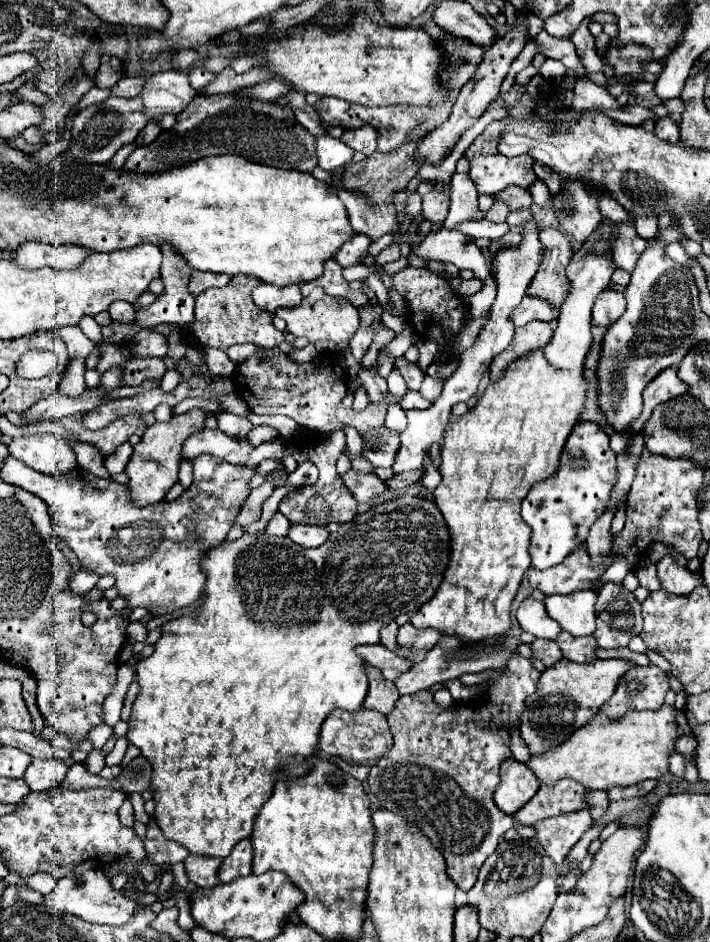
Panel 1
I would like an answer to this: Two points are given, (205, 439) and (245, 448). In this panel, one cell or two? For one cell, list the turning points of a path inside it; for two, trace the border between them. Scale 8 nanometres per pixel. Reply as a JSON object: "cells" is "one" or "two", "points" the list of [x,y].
{"cells":"one","points":[[244,449]]}

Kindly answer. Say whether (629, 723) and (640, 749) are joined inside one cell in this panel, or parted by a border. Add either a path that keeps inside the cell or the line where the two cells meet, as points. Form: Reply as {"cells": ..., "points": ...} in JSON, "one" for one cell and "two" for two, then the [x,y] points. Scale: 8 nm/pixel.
{"cells":"one","points":[[638,751]]}

